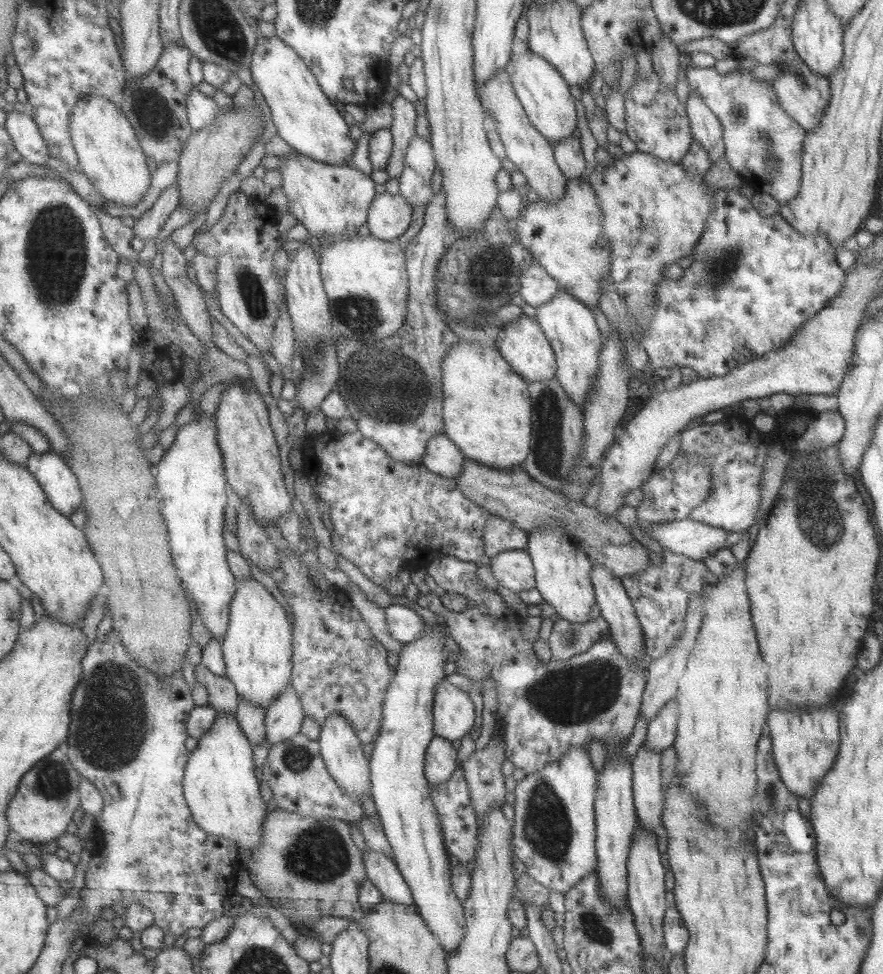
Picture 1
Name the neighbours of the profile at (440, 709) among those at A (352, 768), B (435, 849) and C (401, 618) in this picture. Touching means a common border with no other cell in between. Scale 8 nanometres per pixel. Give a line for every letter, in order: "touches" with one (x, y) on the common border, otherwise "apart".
A: apart
B: touches (432, 705)
C: apart

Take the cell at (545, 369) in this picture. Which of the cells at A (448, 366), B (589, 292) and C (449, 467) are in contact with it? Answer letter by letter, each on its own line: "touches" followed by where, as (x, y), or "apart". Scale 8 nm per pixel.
A: touches (509, 366)
B: apart
C: apart

